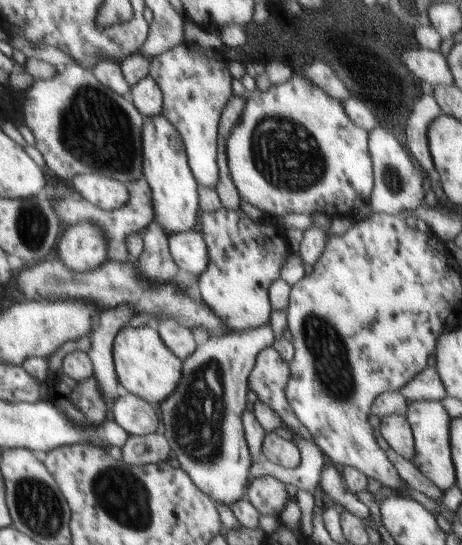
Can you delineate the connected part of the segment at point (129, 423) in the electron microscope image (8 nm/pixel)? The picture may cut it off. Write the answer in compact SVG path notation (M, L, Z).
M124 392L112 410L116 422L132 435L151 435L160 430L160 414L156 406L137 394Z

